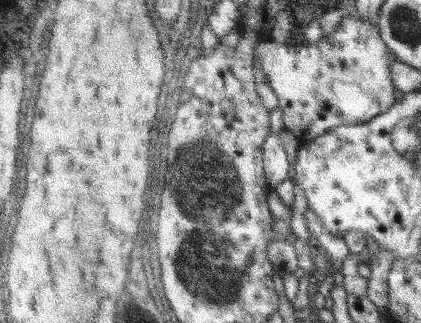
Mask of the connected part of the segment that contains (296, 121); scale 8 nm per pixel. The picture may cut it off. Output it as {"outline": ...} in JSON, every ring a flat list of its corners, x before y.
{"outline":[[344,16,338,24,338,31,316,43,278,44,267,37,259,40,254,52,257,63,265,73,267,84,277,95,285,129,294,134,300,145,333,127,372,120,388,111,396,100,389,68,390,51,381,38,378,25,371,22,365,23,358,18]]}

